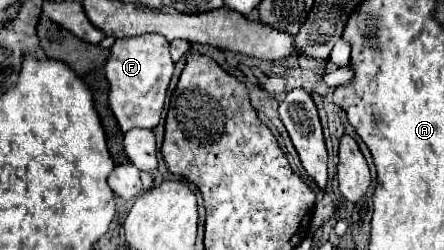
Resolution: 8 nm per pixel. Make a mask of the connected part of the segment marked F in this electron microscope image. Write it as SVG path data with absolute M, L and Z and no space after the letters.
M149 33L115 41L105 63L105 77L109 81L109 107L123 133L133 127L153 129L159 123L173 69L175 65L169 57L169 41L161 35Z

